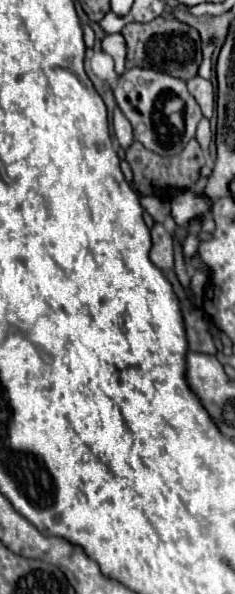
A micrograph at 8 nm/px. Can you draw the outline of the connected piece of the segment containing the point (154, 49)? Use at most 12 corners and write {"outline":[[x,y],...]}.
{"outline":[[176,18],[130,22],[126,68],[190,80],[202,62],[196,28]]}

